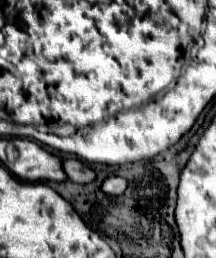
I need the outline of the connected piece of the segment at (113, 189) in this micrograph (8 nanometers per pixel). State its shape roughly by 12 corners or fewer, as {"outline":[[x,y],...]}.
{"outline":[[109,176],[101,190],[107,194],[123,194],[127,180]]}

